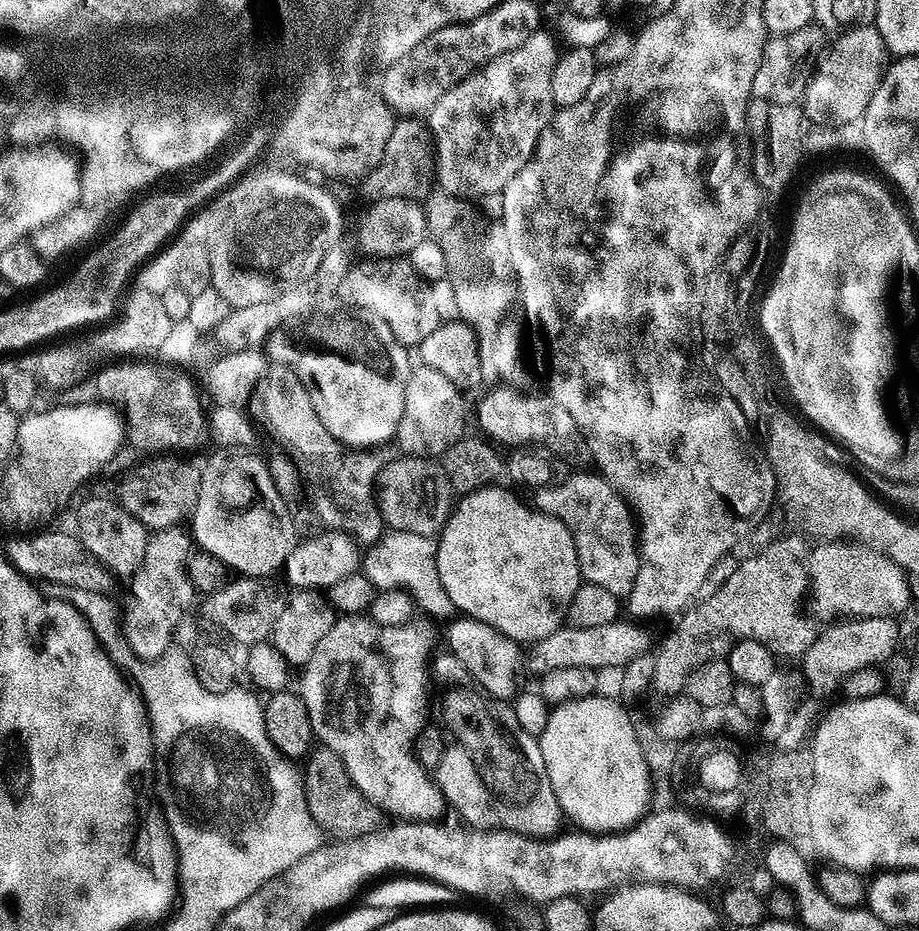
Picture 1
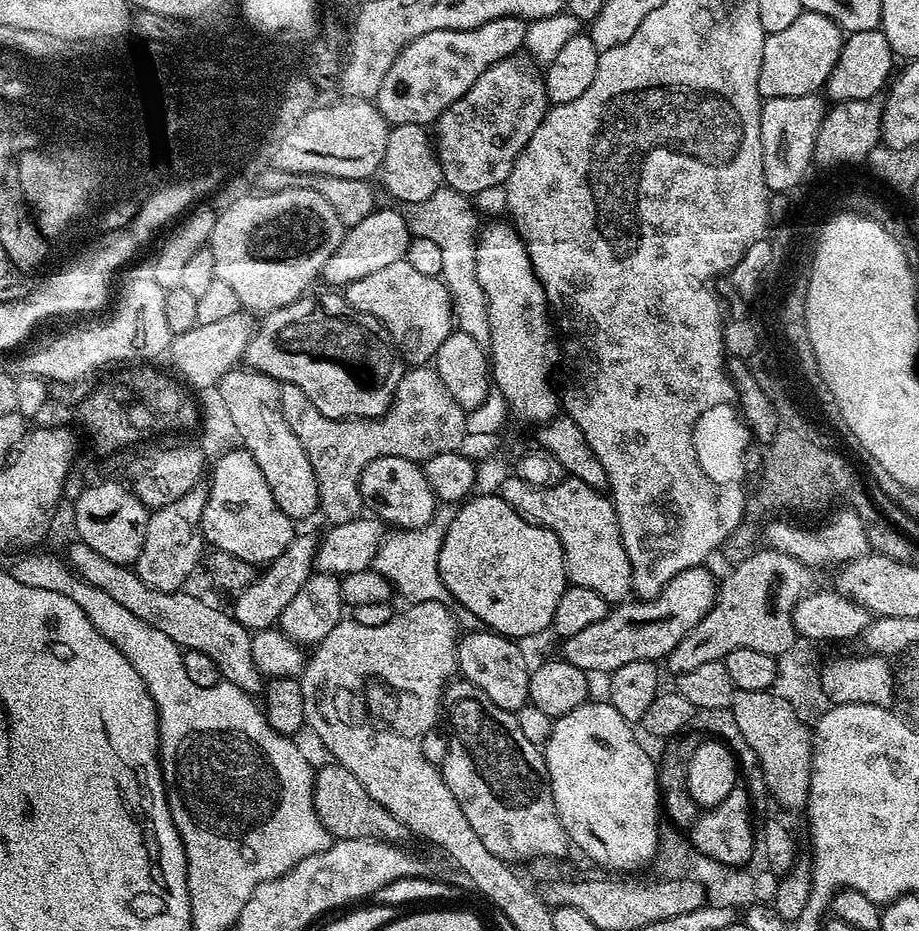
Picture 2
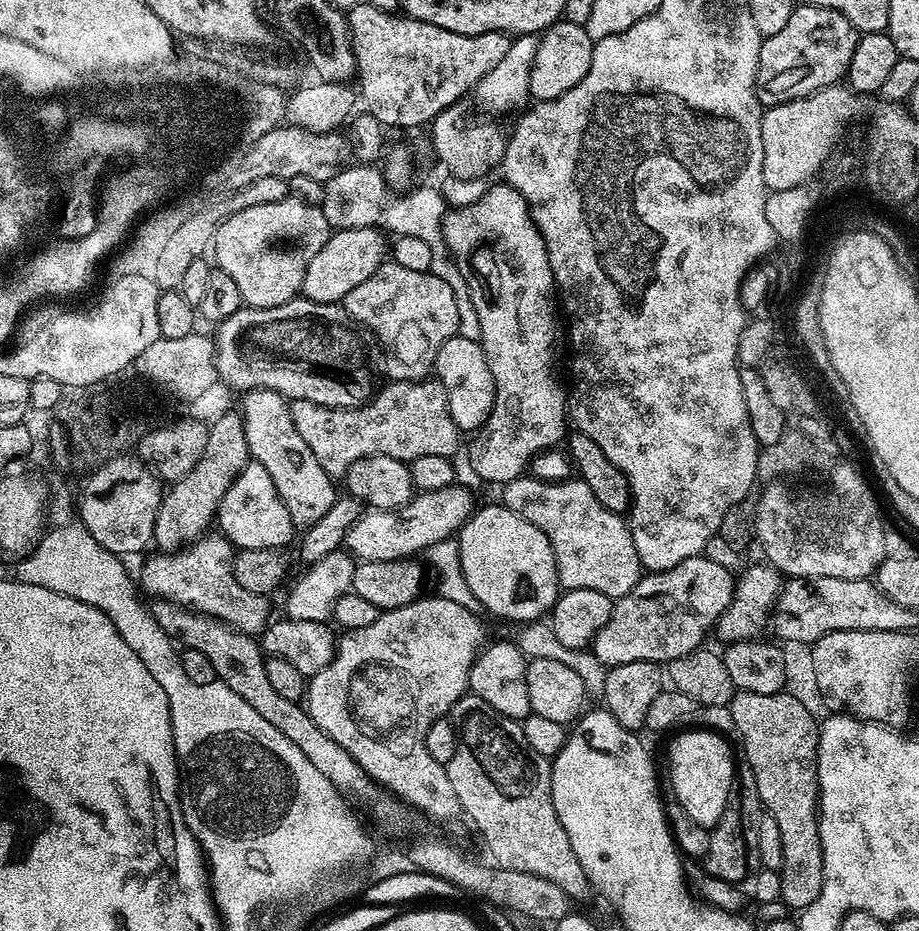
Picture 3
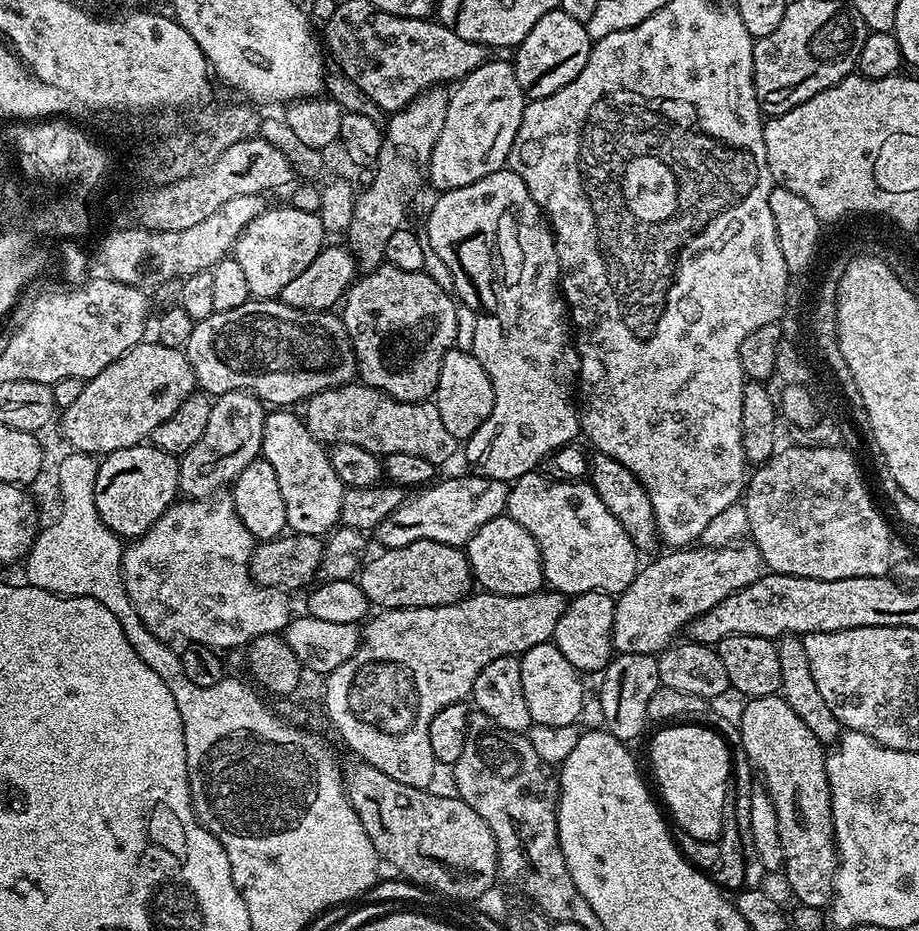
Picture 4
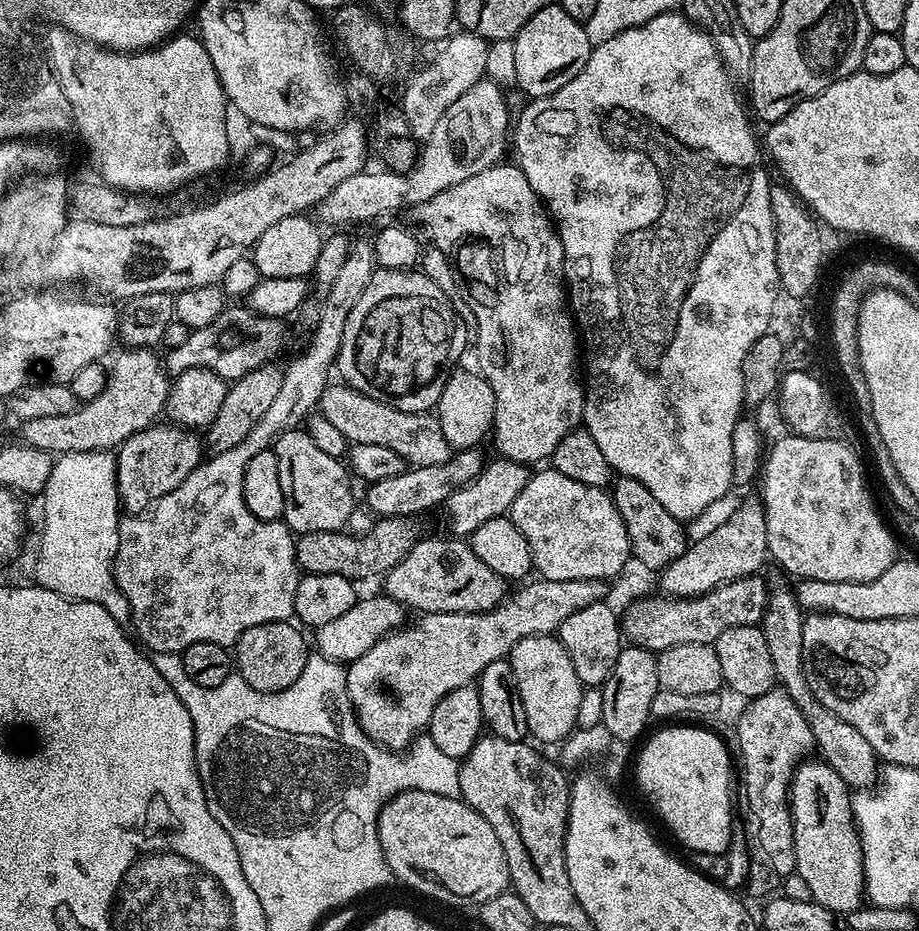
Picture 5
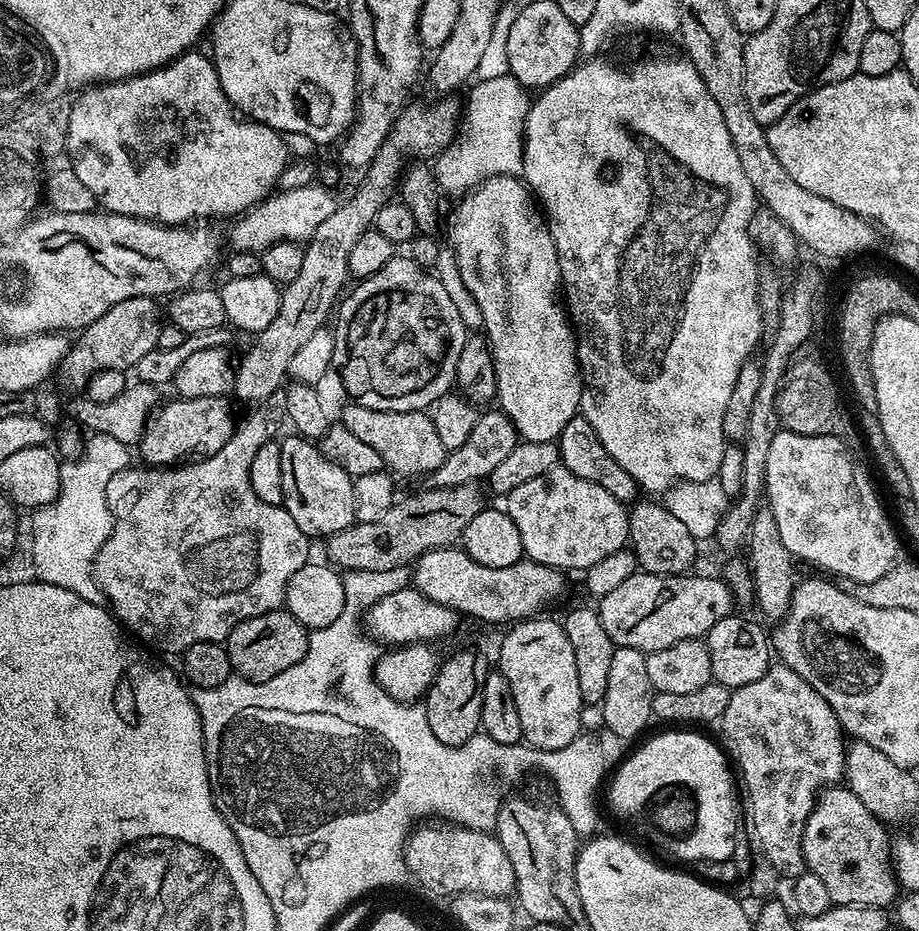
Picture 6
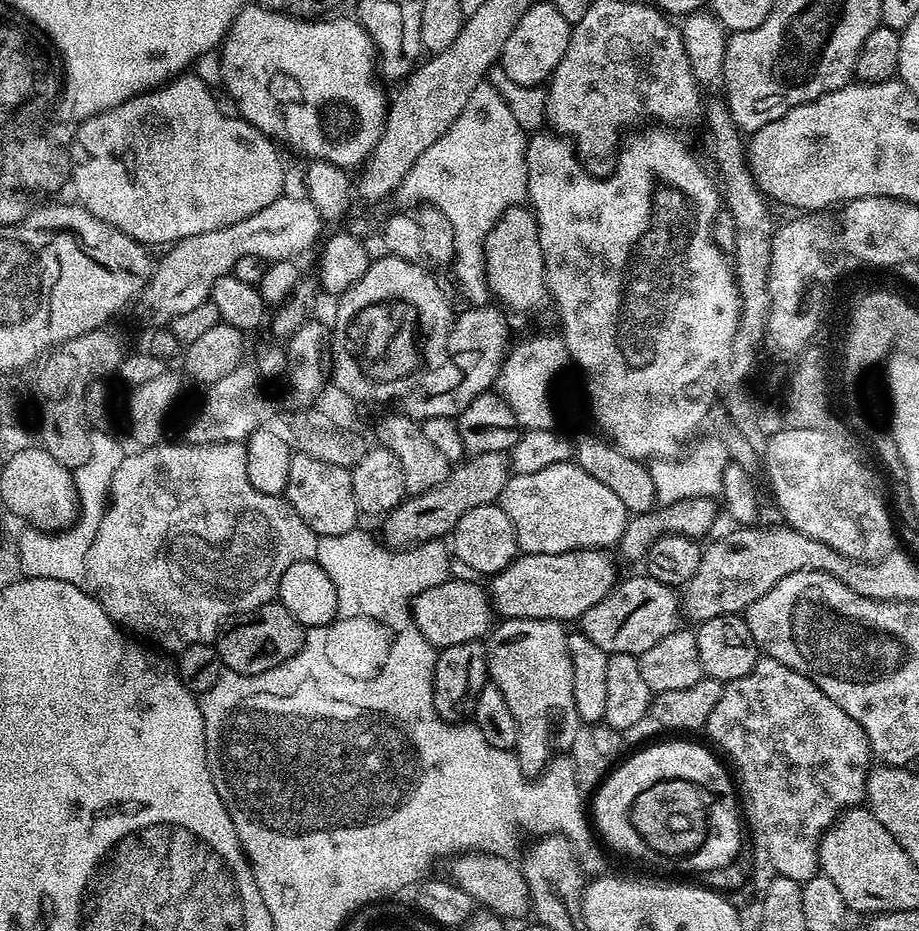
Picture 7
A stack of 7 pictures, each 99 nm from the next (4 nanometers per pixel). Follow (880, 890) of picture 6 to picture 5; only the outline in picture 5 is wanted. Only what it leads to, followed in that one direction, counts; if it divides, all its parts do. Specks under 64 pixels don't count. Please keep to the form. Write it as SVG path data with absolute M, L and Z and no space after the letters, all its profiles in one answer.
M809 758L797 767L790 781L790 807L792 809L792 825L794 826L794 858L795 873L802 876L810 886L811 901L821 904L834 914L851 914L862 907L865 899L864 891L864 855L860 838L856 830L856 822L852 819L852 796L848 783L834 770L825 764L823 759Z

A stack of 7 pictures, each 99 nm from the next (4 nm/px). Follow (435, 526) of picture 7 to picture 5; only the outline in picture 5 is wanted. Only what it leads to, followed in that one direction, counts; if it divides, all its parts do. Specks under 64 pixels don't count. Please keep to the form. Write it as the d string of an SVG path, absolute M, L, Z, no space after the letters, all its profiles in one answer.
M385 516L377 519L373 528L364 535L353 535L347 531L305 532L296 542L296 563L305 573L342 574L342 578L361 582L367 576L383 578L398 562L406 558L418 539L412 529L413 521L402 516Z

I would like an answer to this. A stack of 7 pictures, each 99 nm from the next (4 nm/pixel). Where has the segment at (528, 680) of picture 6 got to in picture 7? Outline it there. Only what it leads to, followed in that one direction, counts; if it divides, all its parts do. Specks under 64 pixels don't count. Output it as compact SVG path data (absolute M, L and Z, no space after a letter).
M504 618L491 629L486 643L490 682L502 690L510 706L510 714L514 714L514 722L518 722L518 742L514 751L520 768L529 778L539 777L554 756L552 724L548 720L556 720L576 710L568 632L558 620Z

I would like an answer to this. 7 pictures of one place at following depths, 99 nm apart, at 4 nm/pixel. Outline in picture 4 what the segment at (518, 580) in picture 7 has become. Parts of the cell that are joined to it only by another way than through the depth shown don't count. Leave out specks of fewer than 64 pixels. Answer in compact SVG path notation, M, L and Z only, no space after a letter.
M415 540L405 548L389 548L360 568L358 583L362 594L377 609L446 606L464 599L474 588L472 567L463 547L446 546L442 542Z

